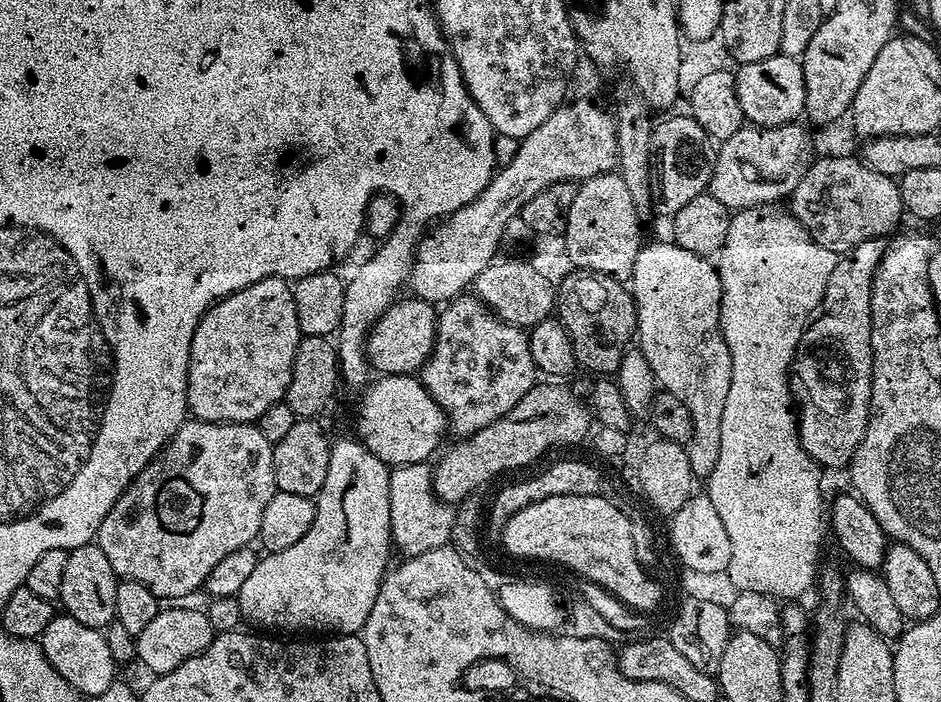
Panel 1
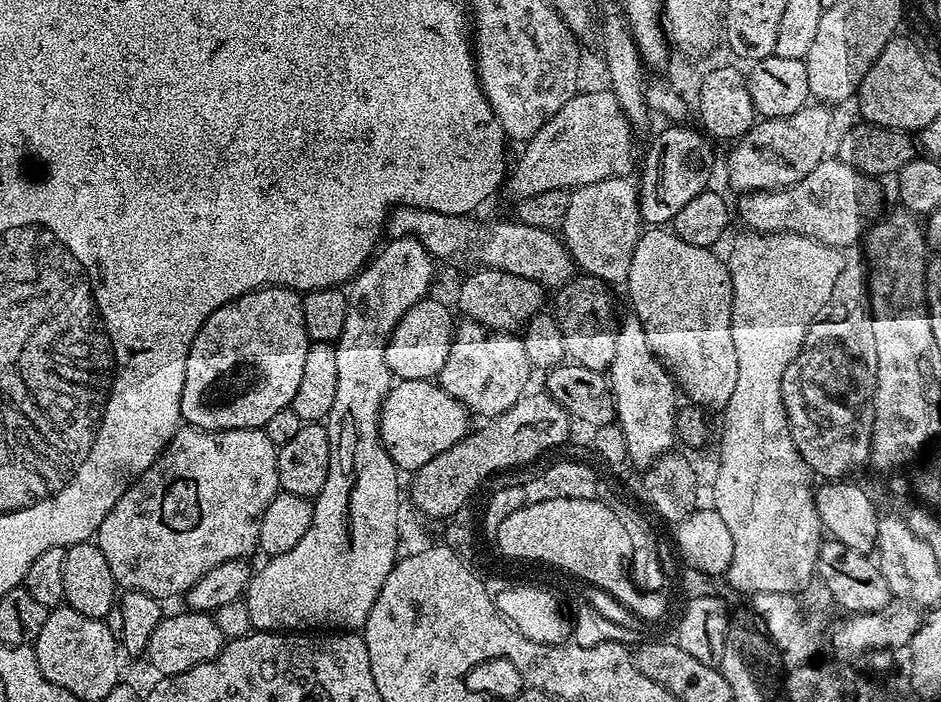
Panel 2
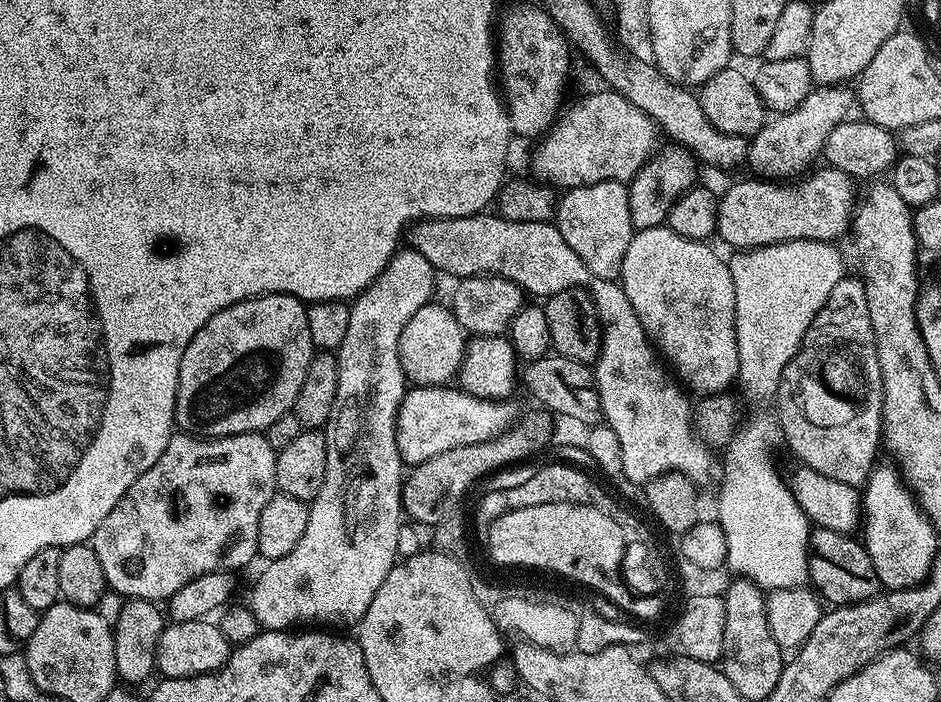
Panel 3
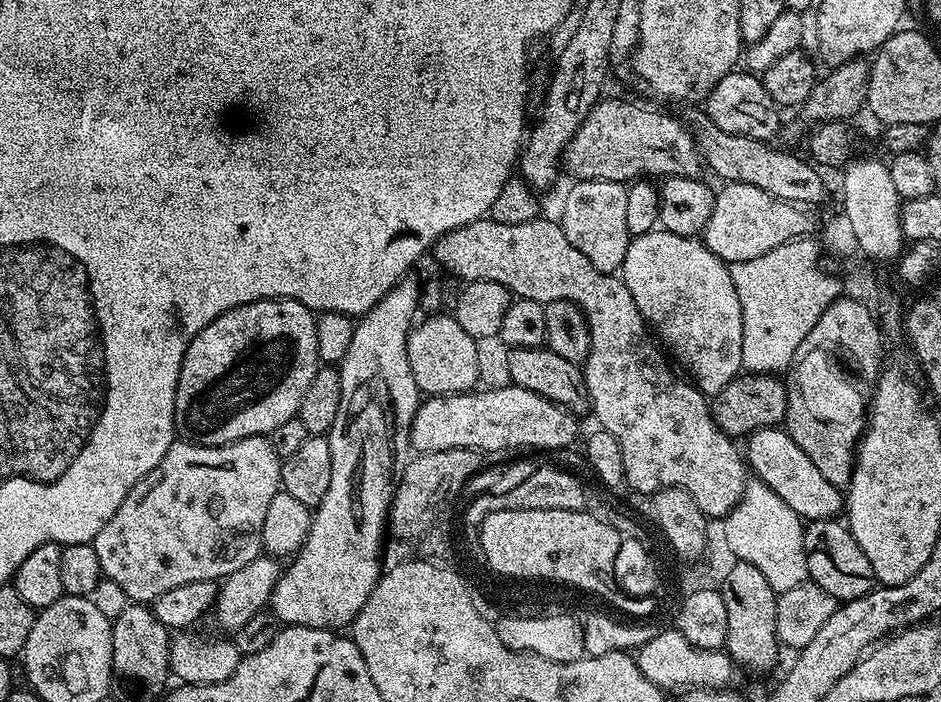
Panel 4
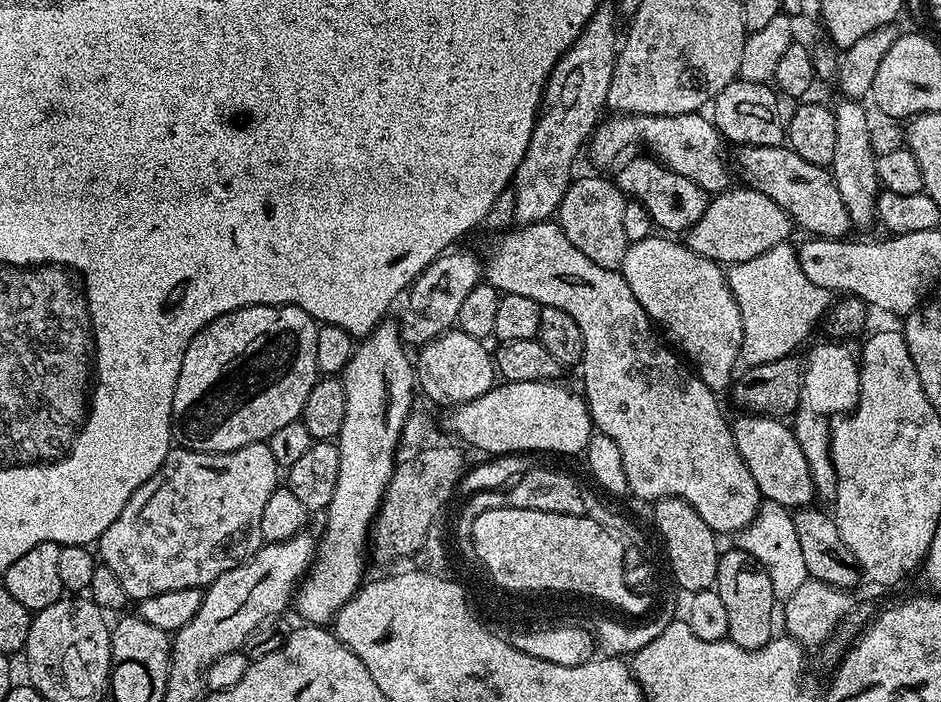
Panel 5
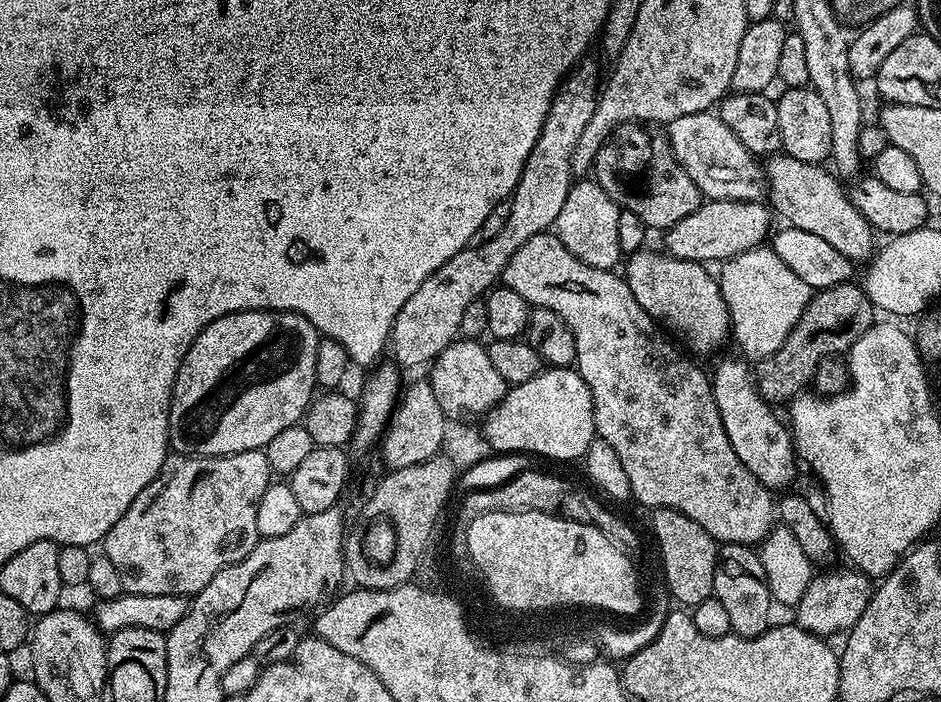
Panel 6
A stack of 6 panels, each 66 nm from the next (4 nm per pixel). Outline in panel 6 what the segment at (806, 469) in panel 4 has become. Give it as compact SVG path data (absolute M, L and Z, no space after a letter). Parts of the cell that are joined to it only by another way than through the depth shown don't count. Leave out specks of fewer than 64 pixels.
M743 359L740 360L724 360L710 372L714 402L718 402L718 414L722 414L726 438L730 438L734 454L742 458L742 466L746 466L746 470L750 470L750 474L754 474L754 478L758 478L758 482L762 482L765 488L791 489L798 457L789 425L772 413L775 412L773 405L756 389L753 369Z

